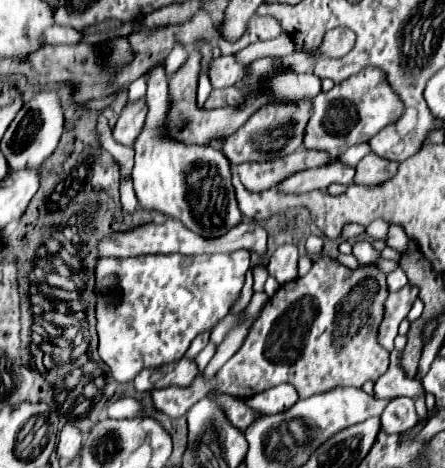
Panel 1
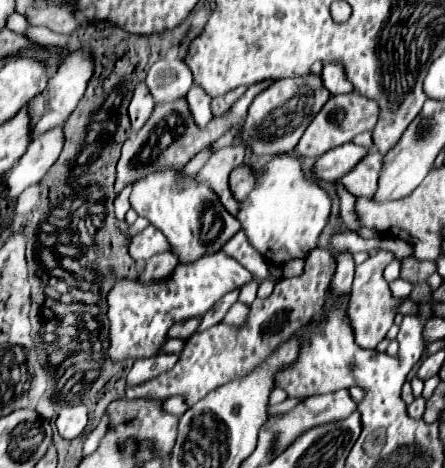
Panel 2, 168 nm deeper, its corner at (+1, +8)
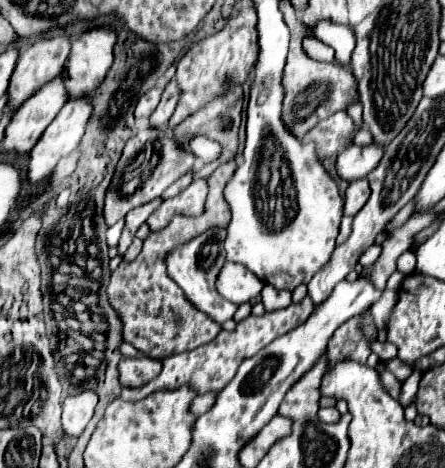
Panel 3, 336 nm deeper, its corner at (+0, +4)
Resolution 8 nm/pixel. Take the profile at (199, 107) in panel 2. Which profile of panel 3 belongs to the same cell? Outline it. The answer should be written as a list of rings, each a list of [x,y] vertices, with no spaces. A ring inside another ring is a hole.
[[[205,136],[193,138],[189,142],[189,150],[195,154],[199,166],[211,164],[211,162],[215,162],[221,156],[221,146],[217,142],[209,142]]]

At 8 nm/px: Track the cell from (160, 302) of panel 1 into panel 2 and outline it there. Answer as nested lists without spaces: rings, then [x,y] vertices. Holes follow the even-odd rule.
[[[222,250],[216,254],[200,256],[192,264],[178,264],[166,280],[150,280],[144,284],[140,278],[118,278],[108,294],[108,322],[110,322],[110,360],[124,362],[128,358],[152,358],[160,354],[168,340],[168,330],[188,318],[204,316],[226,292],[240,288],[252,280],[252,274],[232,256]]]

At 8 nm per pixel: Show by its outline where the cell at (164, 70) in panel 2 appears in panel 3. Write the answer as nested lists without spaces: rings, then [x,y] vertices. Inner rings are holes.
[[[171,80],[171,82],[167,84],[165,92],[163,92],[163,98],[161,98],[157,110],[151,114],[149,124],[151,124],[153,128],[161,128],[161,126],[165,126],[165,124],[169,122],[169,118],[171,118],[175,106],[177,106],[177,100],[179,100],[179,90],[177,90],[175,80]]]

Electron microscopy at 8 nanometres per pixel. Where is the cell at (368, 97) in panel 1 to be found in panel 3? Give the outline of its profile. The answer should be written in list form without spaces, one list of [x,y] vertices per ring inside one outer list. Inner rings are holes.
[[[337,112],[321,120],[315,128],[311,128],[305,134],[305,138],[317,144],[317,154],[323,160],[341,154],[345,150],[345,142],[349,140],[351,132],[353,132],[353,120],[347,116],[347,112]]]

